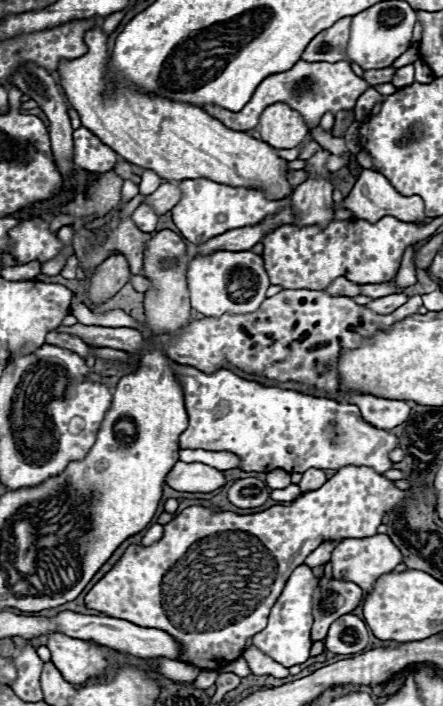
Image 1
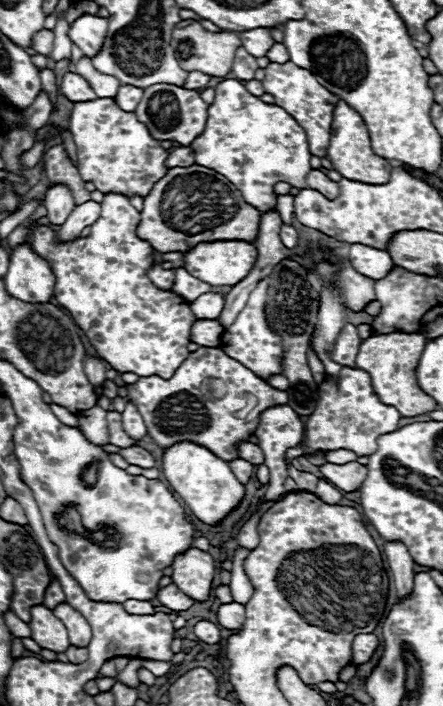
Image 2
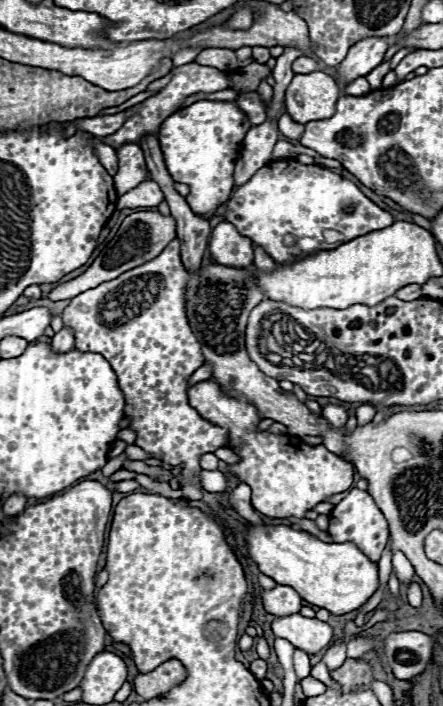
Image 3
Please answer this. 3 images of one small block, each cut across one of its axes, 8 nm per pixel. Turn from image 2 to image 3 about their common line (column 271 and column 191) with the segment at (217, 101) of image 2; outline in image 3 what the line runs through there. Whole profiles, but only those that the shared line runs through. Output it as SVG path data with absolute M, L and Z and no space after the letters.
M198 100L182 110L176 110L160 126L158 140L164 154L164 164L174 182L182 182L190 188L190 194L184 198L198 216L212 216L218 206L228 202L234 188L232 174L238 148L250 126L252 124L240 106L224 100Z

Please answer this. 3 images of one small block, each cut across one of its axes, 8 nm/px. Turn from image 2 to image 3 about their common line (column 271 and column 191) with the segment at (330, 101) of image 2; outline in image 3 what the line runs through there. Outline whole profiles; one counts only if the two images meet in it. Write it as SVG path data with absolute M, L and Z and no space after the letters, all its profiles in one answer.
M184 64L184 66L176 66L174 68L174 76L172 80L164 86L164 90L148 100L144 100L144 106L140 108L138 114L134 114L132 118L128 118L124 122L124 126L120 130L116 130L112 136L106 136L104 138L104 144L110 144L112 148L118 148L122 146L124 142L134 142L138 144L142 136L146 134L158 134L160 130L160 124L164 122L164 118L168 118L172 112L178 110L178 106L184 102L184 98L188 98L190 94L196 94L196 92L216 92L216 90L226 90L230 88L230 78L222 72L222 70L216 70L212 66L200 66L200 64Z

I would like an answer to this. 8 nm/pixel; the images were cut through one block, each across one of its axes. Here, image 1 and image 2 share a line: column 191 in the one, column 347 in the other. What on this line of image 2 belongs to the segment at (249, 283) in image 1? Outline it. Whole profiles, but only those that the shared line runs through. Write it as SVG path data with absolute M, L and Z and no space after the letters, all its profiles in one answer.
M344 262L340 270L340 286L346 294L350 310L362 310L366 302L374 300L374 280L358 274L350 262Z

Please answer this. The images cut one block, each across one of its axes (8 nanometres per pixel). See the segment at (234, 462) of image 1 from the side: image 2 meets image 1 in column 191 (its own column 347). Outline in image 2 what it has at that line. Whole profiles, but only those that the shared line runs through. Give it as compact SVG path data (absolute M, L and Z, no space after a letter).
M328 450L328 452L324 452L322 454L326 460L330 460L332 464L346 464L346 462L350 462L350 460L356 460L358 456L352 452L352 450Z

